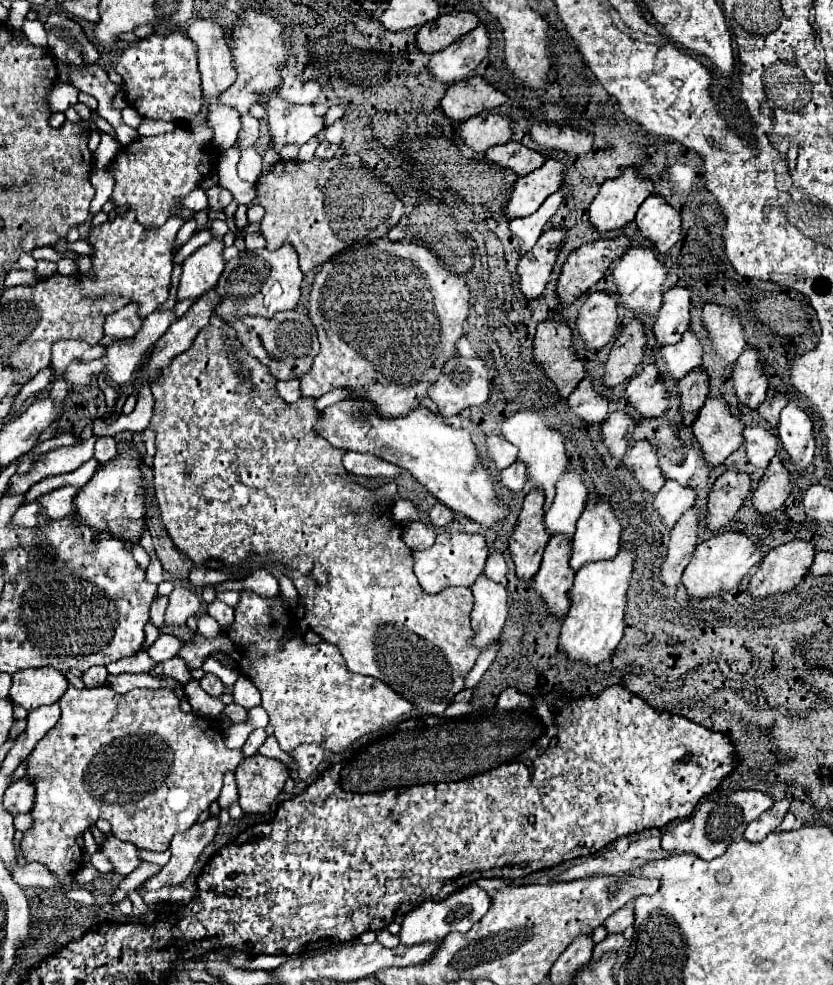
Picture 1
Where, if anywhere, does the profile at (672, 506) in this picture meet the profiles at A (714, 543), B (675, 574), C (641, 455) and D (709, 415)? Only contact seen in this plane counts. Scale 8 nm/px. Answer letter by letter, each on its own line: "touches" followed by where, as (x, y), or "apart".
A: apart
B: touches (681, 516)
C: touches (661, 486)
D: apart

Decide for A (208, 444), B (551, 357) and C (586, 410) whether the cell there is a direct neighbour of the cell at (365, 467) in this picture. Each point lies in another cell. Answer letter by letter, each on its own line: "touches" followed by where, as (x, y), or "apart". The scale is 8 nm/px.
A: touches (343, 464)
B: apart
C: apart

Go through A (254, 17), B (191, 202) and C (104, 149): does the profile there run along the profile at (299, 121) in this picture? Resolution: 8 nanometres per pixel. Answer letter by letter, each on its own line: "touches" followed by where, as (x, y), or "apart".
A: touches (266, 98)
B: apart
C: apart

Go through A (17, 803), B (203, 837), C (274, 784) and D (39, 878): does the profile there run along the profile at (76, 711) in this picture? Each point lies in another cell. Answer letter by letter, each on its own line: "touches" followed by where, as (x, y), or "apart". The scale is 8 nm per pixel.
A: touches (35, 790)
B: touches (179, 832)
C: touches (239, 764)
D: touches (47, 869)

